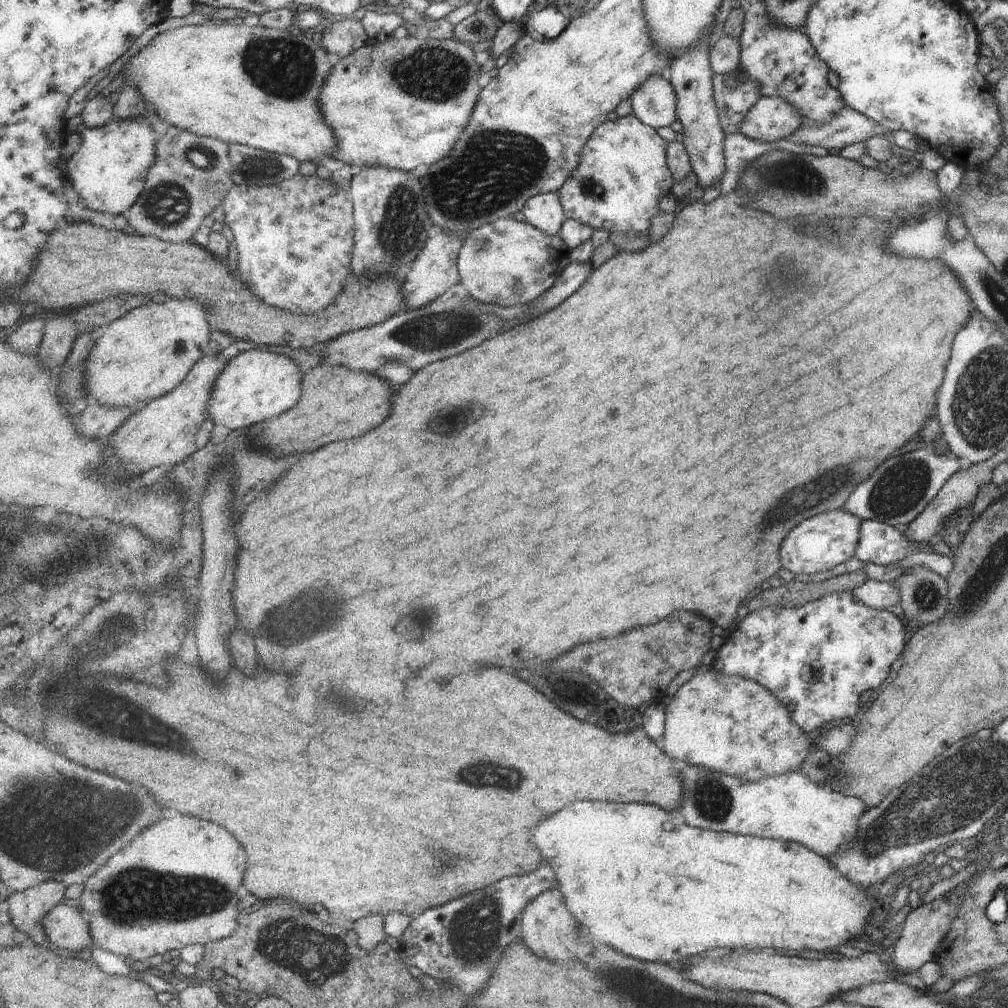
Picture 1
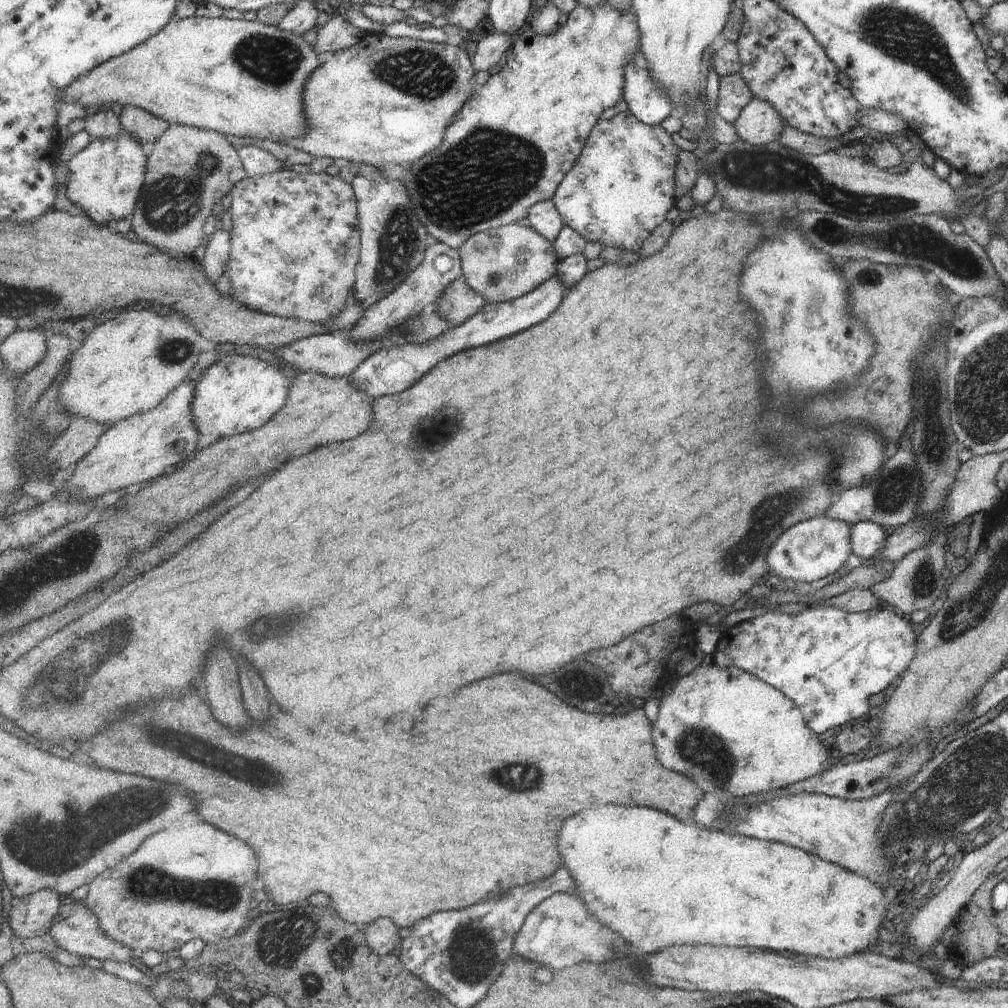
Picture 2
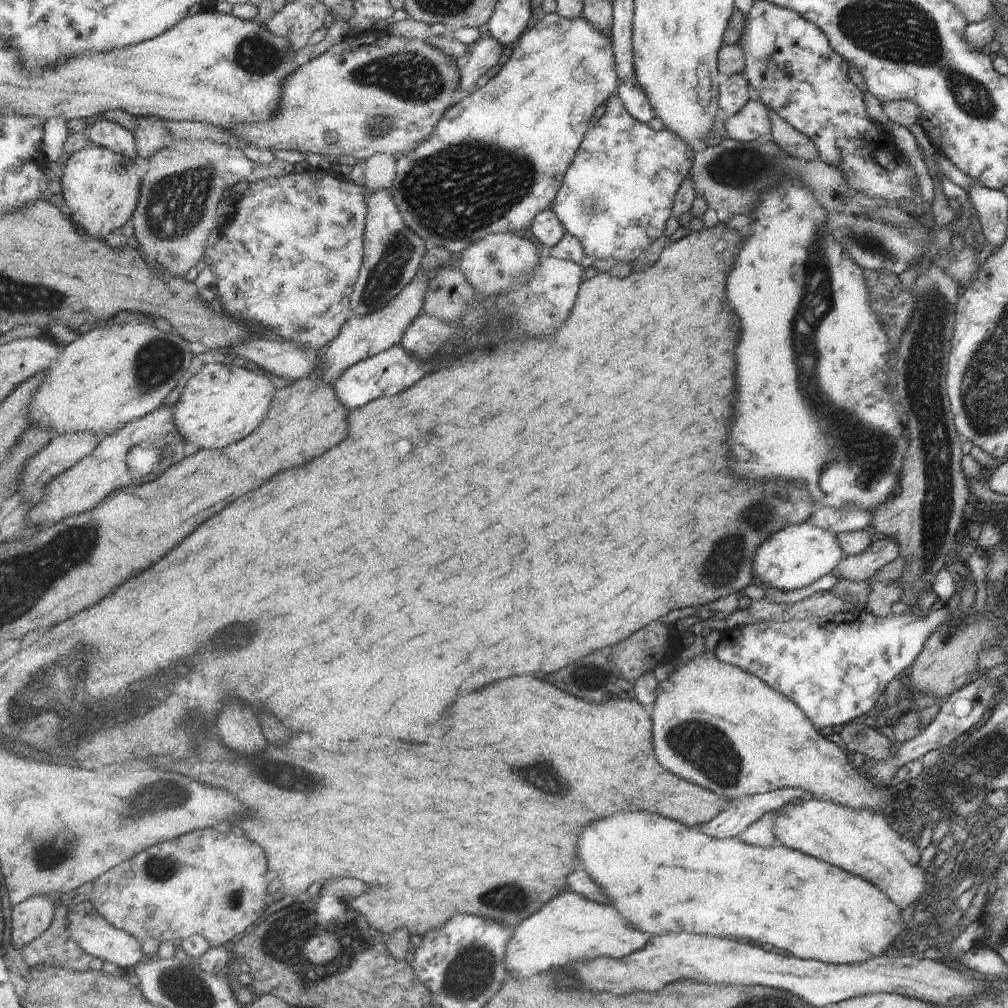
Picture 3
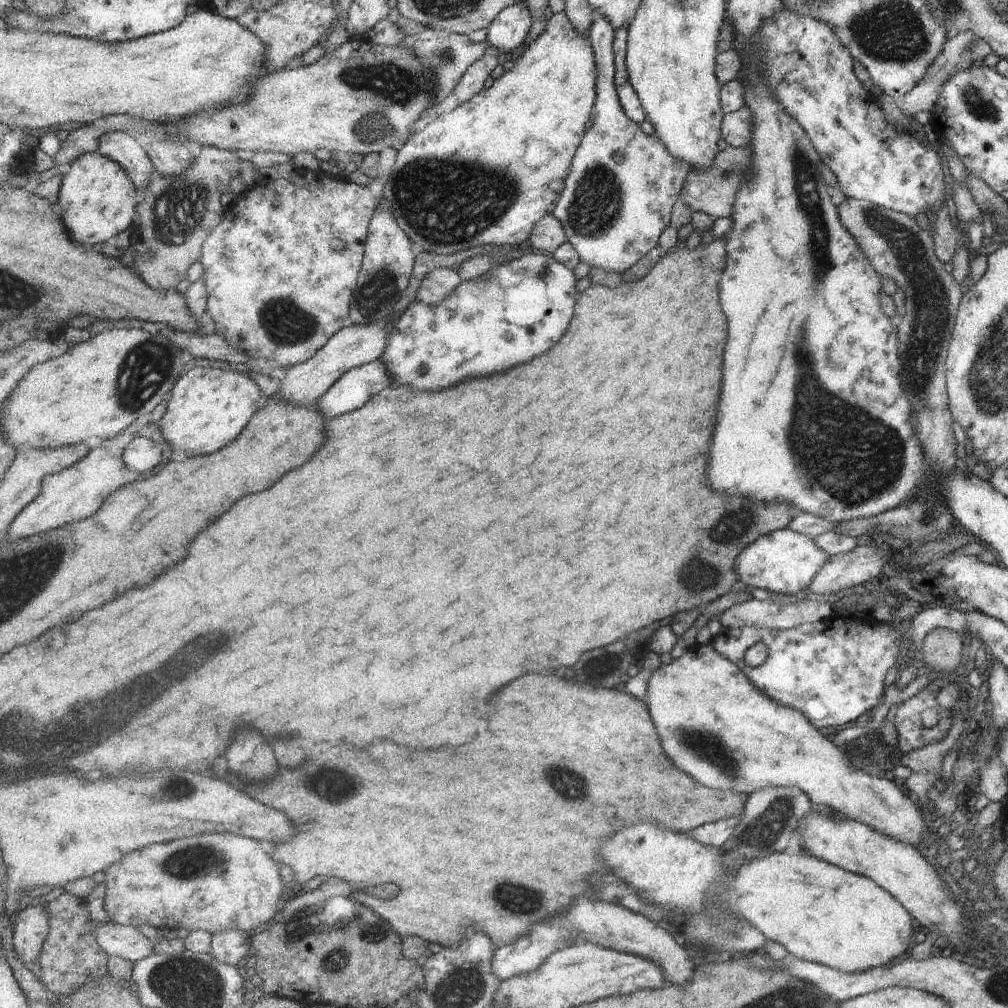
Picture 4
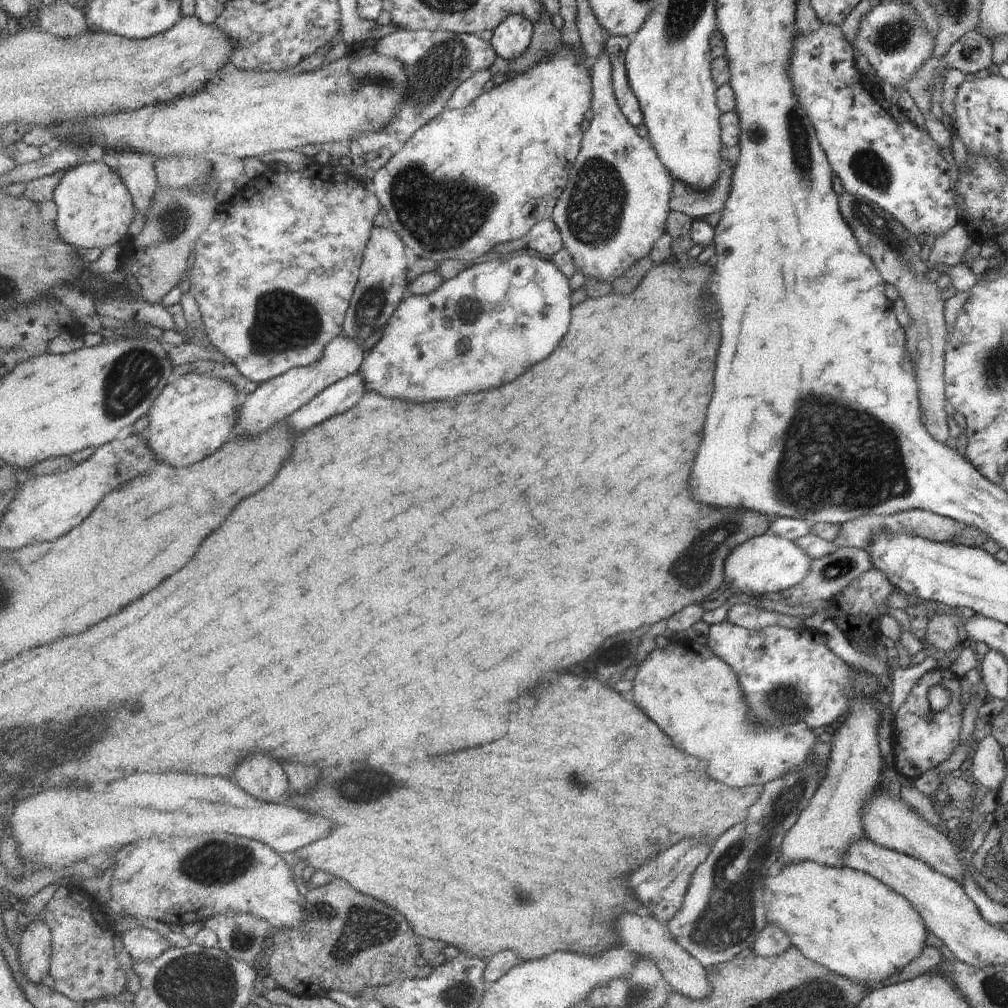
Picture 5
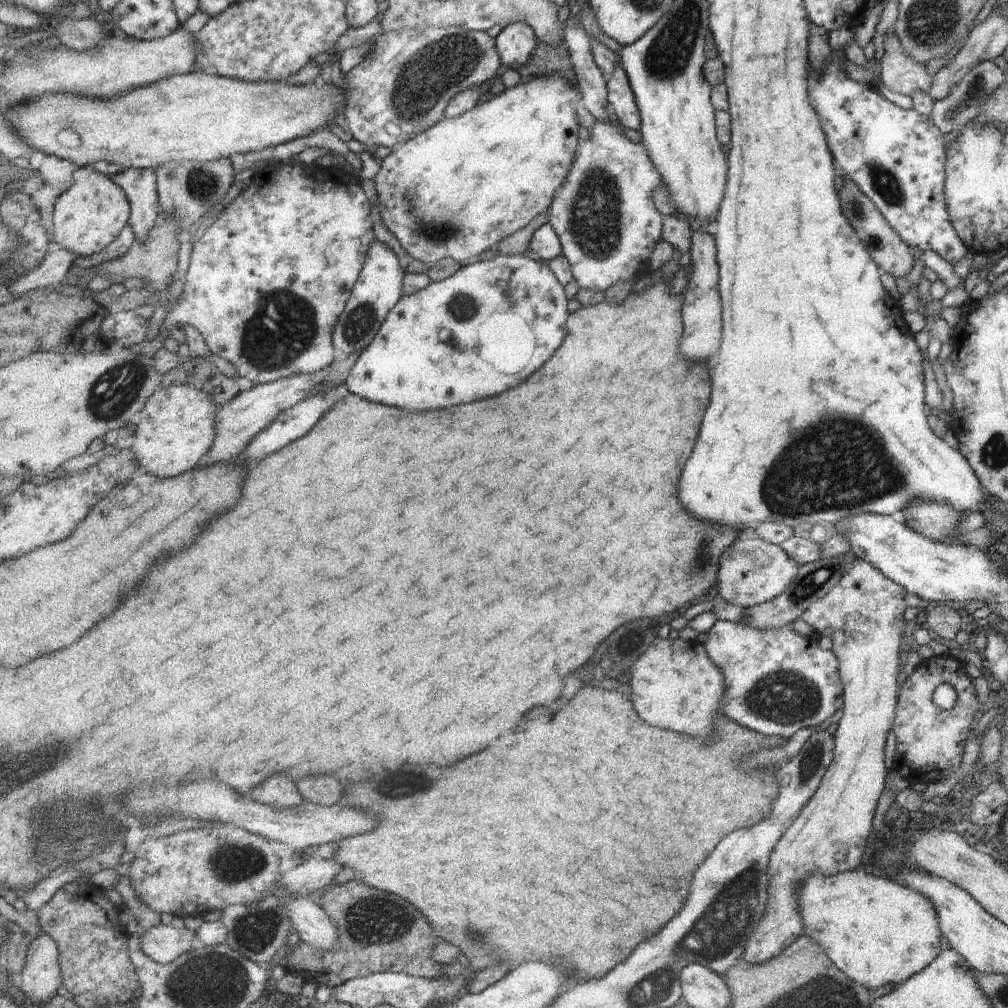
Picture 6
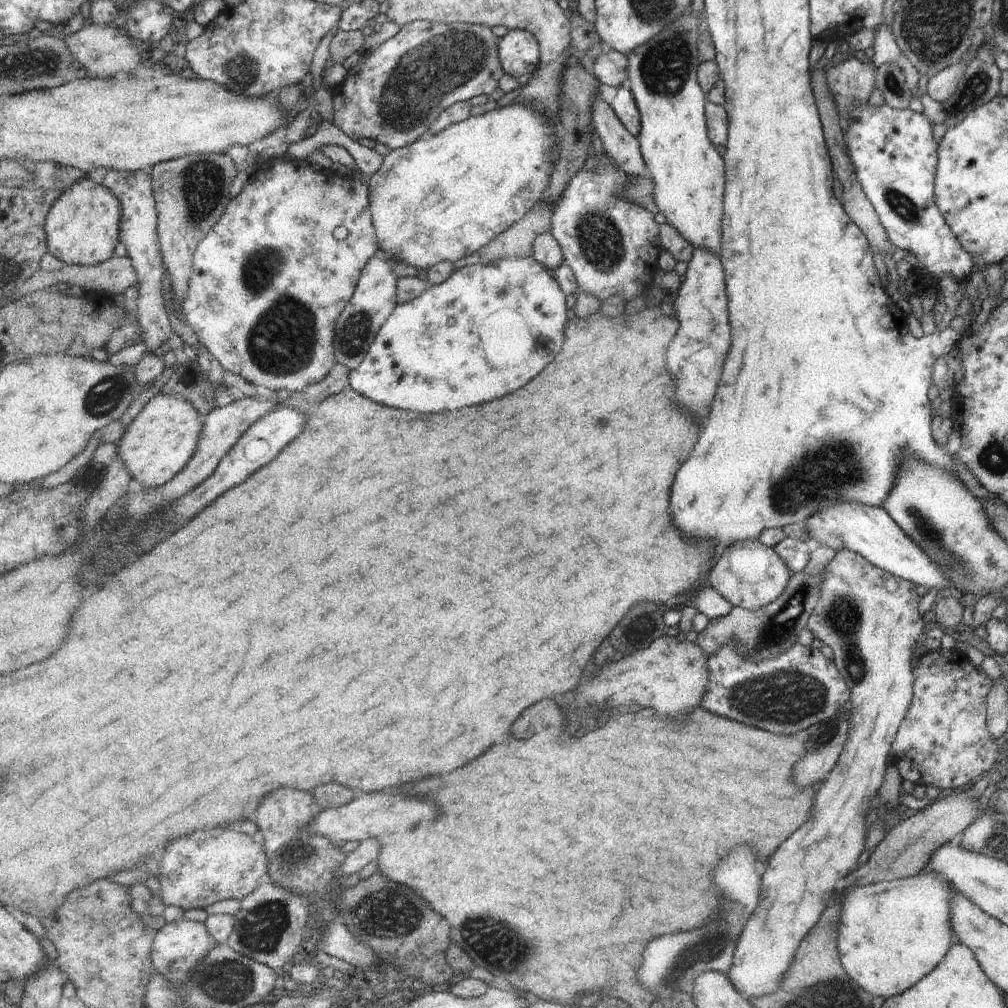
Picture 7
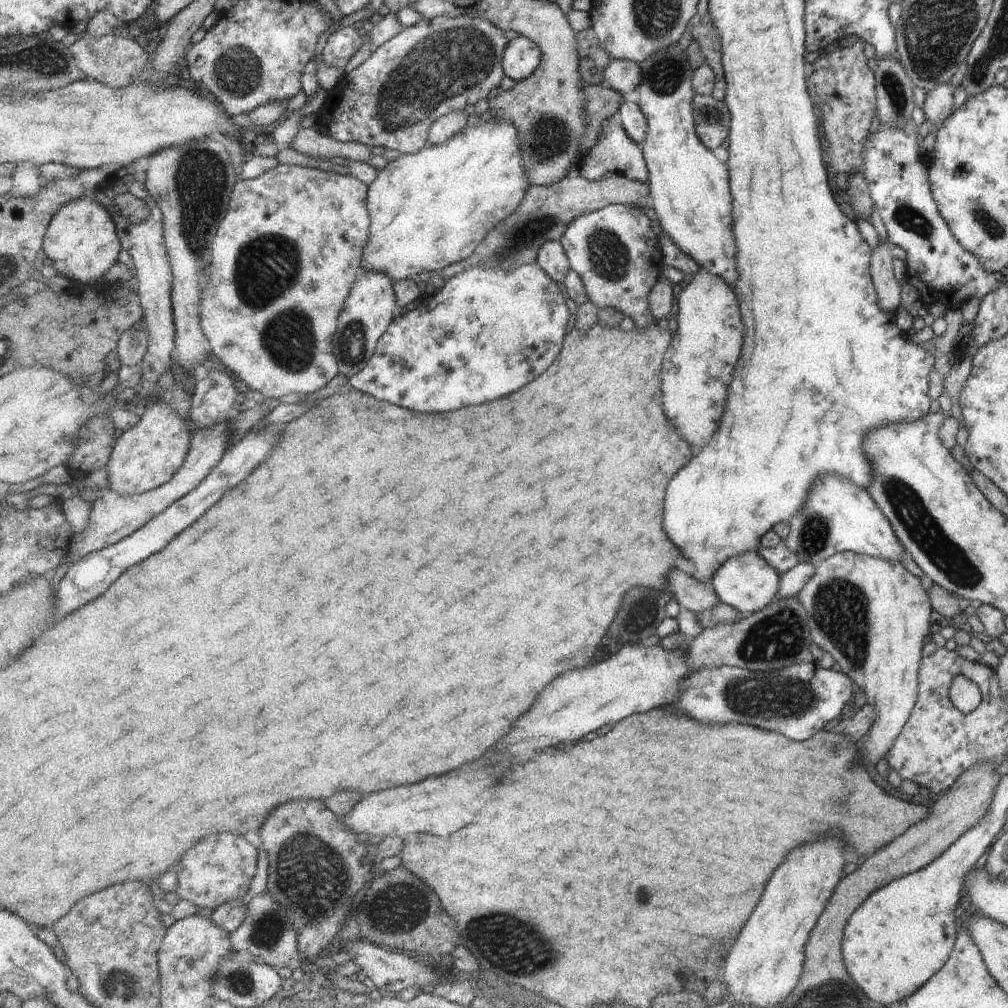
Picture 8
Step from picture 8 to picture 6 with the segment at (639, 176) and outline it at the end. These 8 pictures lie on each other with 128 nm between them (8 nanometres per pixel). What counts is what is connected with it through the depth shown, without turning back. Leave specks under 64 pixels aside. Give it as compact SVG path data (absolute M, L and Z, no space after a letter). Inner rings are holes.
M570 18L565 25L565 30L563 30L563 36L565 36L564 46L570 52L571 60L573 60L573 66L575 68L575 74L577 76L578 87L583 95L584 106L588 109L588 112L594 116L596 120L605 120L605 122L615 122L623 128L625 136L631 138L633 142L642 142L643 135L641 131L631 130L631 128L626 128L619 121L619 118L616 117L614 112L610 109L610 102L608 101L608 77L605 76L599 66L595 62L593 53L592 53L592 42L590 40L589 34L585 32L583 24L579 18Z

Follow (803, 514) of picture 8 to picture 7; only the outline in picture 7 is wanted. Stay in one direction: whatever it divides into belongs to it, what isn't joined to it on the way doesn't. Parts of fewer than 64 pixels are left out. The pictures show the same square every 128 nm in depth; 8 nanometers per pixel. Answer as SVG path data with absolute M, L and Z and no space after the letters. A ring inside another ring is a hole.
M832 502L825 510L813 512L805 523L807 530L807 542L812 546L847 550L862 556L871 566L876 566L893 576L903 578L911 582L913 586L923 586L927 590L941 592L943 588L951 585L947 576L943 576L941 568L929 562L927 554L913 544L903 530L889 518L889 515L882 508L873 508L859 502Z

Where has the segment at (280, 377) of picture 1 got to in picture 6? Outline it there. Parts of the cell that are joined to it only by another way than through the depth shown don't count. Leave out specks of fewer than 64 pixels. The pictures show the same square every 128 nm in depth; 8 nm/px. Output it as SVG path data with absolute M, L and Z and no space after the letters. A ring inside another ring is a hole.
M189 385L158 389L135 422L136 428L126 443L141 472L157 478L173 478L200 466L215 442L215 418L221 406L205 390Z

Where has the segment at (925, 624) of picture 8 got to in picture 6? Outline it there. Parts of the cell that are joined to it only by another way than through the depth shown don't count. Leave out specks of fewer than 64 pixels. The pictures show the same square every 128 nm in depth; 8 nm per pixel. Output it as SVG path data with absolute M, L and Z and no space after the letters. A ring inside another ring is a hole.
M857 559L851 560L851 564L847 566L845 574L843 576L835 576L832 587L816 601L811 603L804 611L799 615L799 618L809 624L814 630L816 637L829 637L831 640L831 648L835 656L835 672L839 673L841 684L843 685L842 696L842 714L839 718L835 734L833 734L833 760L829 763L829 766L825 769L821 780L819 781L817 790L811 795L811 798L807 801L807 804L801 808L799 814L794 817L793 822L789 825L789 828L783 832L783 836L779 838L777 844L773 847L773 850L769 853L768 865L765 874L767 875L767 900L765 900L765 906L763 906L763 914L759 918L758 926L755 926L755 930L751 932L751 936L747 938L745 942L745 948L743 948L743 954L739 960L745 962L745 964L761 964L761 962L767 962L771 958L775 958L781 950L787 948L796 938L803 935L803 926L801 926L801 920L799 920L799 908L797 908L797 892L799 892L799 884L801 880L805 880L807 876L811 874L821 874L821 876L835 876L840 872L855 870L859 867L859 862L863 854L863 850L866 846L866 840L871 830L871 819L877 800L884 789L884 781L886 778L887 770L883 766L883 745L885 744L885 735L890 730L893 719L895 718L895 705L897 704L897 693L899 692L900 679L899 679L899 654L901 653L901 642L903 639L907 639L908 631L910 627L904 623L903 612L907 608L905 604L905 590L901 586L895 584L891 579L885 578L874 566L867 564L867 562Z

